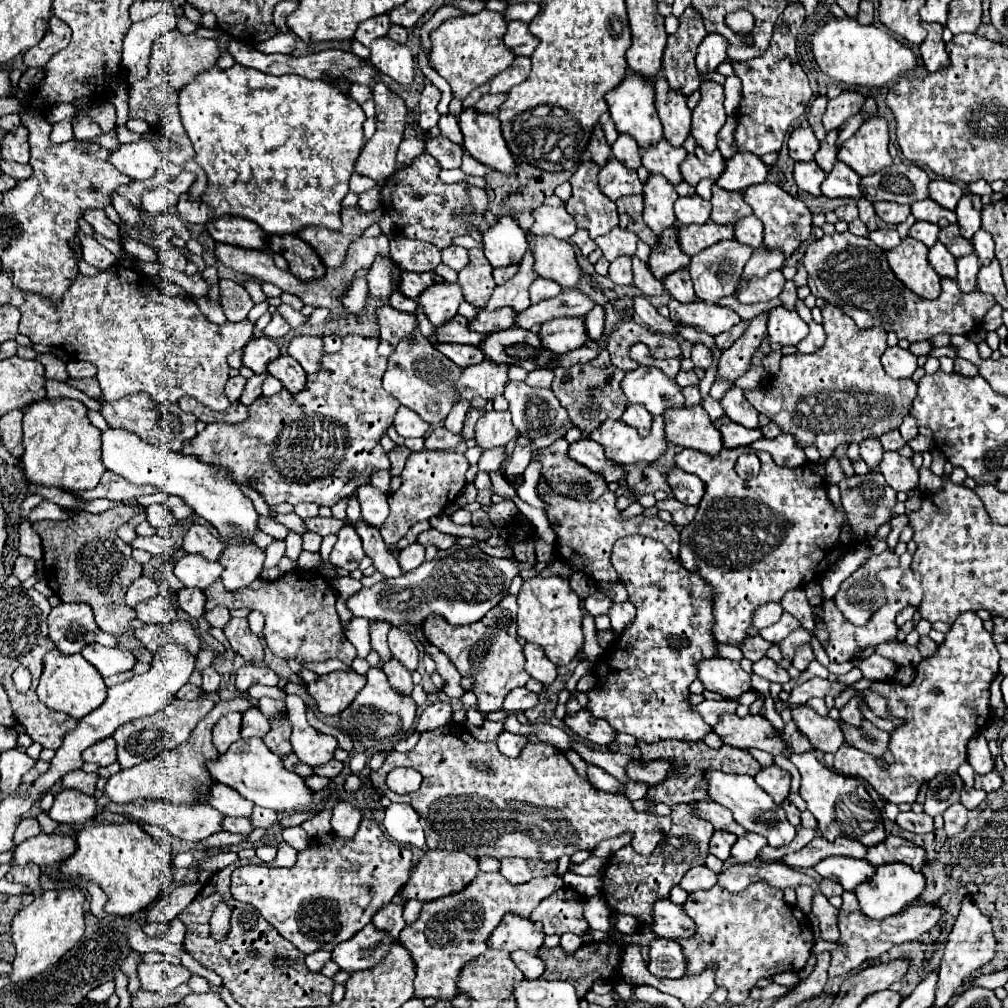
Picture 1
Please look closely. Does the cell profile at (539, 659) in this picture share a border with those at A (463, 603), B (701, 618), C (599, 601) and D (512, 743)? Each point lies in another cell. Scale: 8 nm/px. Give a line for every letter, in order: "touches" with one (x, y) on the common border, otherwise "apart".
A: apart
B: apart
C: apart
D: apart

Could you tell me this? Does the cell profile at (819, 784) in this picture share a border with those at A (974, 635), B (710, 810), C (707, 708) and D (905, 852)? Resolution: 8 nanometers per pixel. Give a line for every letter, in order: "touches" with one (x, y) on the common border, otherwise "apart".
A: touches (846, 775)
B: apart
C: apart
D: touches (877, 843)

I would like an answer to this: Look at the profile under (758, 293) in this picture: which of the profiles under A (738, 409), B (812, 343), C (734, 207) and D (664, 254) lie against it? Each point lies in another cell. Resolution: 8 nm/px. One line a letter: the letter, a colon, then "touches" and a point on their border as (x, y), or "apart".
A: apart
B: apart
C: apart
D: apart

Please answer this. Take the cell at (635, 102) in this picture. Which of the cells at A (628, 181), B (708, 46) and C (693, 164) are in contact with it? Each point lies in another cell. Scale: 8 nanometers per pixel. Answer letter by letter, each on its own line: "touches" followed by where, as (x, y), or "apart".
A: apart
B: apart
C: apart

